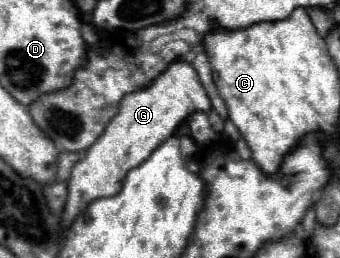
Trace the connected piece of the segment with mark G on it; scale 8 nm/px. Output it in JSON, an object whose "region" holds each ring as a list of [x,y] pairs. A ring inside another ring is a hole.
{"region":[[[184,58],[172,62],[146,88],[124,96],[118,114],[112,118],[104,134],[96,140],[96,144],[92,144],[92,148],[88,148],[86,156],[72,168],[66,200],[68,212],[64,208],[64,224],[72,224],[72,220],[88,206],[88,202],[102,196],[114,196],[120,190],[126,172],[142,164],[194,112],[210,112],[210,98],[192,62]]]}

